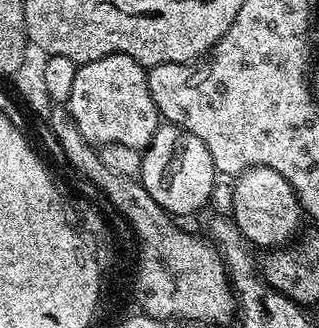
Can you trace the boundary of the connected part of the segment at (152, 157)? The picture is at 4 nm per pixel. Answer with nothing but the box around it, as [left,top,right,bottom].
[139,123,218,217]

